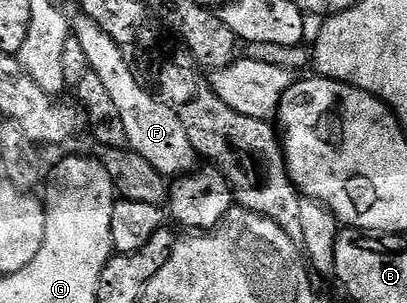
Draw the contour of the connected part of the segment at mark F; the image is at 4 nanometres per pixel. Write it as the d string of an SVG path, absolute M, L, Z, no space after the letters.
M76 18L73 22L73 37L81 44L89 69L97 72L109 96L113 96L117 112L121 112L127 146L145 156L145 160L149 160L149 164L153 164L153 168L165 176L182 176L196 169L197 155L193 144L189 144L189 136L185 136L185 128L179 117L139 81L121 48L117 48L115 41L92 18Z

